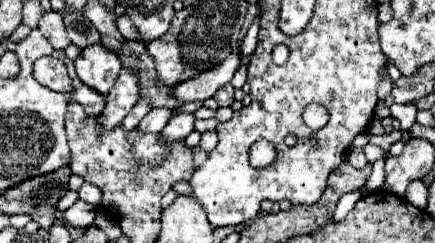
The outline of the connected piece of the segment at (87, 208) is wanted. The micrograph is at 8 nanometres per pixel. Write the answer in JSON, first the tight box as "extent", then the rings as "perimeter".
{"extent":[63,199,97,227],"perimeter":[[[77,199],[77,201],[65,211],[63,219],[65,219],[65,223],[69,223],[69,225],[73,225],[73,227],[89,227],[89,225],[93,225],[95,215],[97,215],[97,209],[95,209],[93,205]]]}

